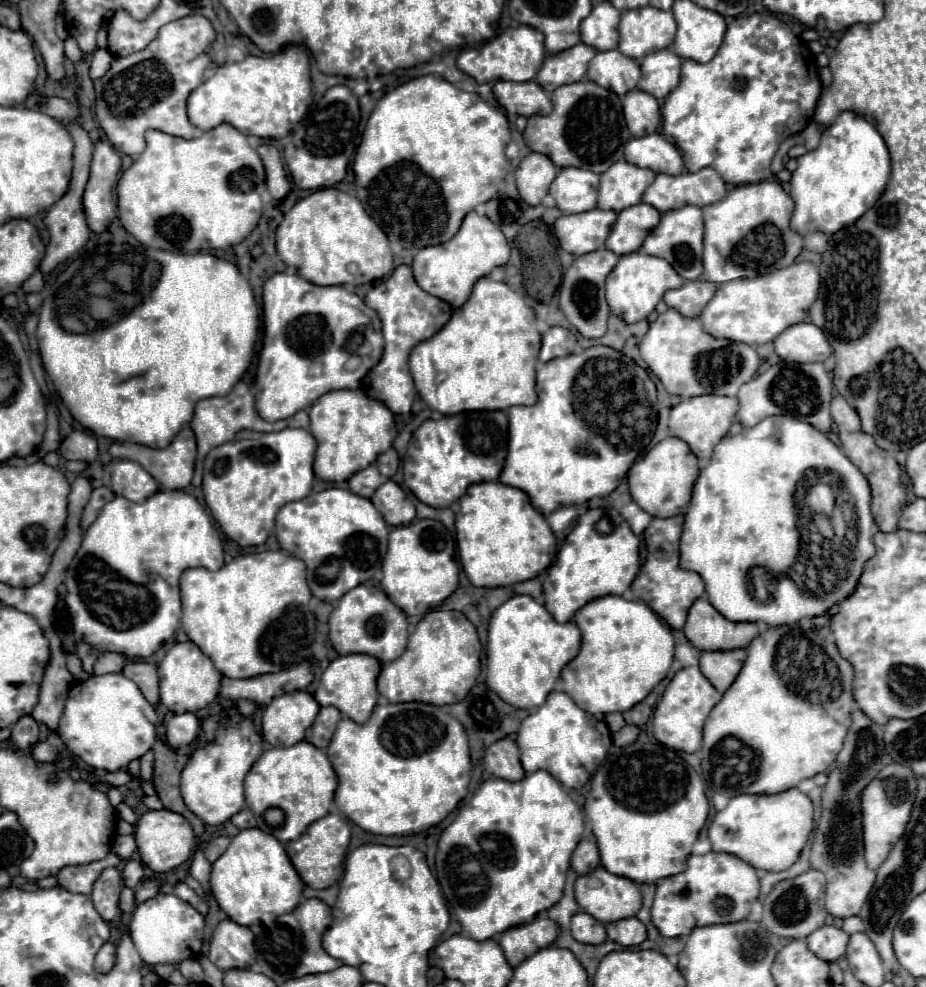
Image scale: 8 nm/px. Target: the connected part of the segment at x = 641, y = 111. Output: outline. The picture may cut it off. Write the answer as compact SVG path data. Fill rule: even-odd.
M631 90L631 94L625 96L623 116L633 138L653 134L661 126L659 104L651 94L643 94L643 90Z

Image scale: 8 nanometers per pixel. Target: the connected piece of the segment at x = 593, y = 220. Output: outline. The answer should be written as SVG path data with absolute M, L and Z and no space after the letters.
M599 208L583 214L567 214L557 218L557 222L553 224L553 232L565 252L581 256L595 252L605 244L615 218L617 214L613 210L605 212Z

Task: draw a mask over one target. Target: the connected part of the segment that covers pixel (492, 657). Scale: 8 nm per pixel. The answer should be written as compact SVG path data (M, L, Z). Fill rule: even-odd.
M513 596L503 602L489 620L487 686L515 708L537 708L553 690L563 666L579 654L579 642L581 634L575 622L559 624L545 606L537 604L531 596Z

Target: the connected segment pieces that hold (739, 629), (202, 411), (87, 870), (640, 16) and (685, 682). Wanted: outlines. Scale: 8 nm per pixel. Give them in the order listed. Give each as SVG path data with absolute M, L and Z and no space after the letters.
M699 598L689 610L683 632L697 650L723 652L747 648L761 628L751 622L729 622L705 598Z
M239 382L235 384L235 388L223 396L223 398L205 398L199 400L195 406L195 416L191 420L191 428L195 432L197 438L197 446L199 446L199 454L197 454L197 466L195 466L195 476L193 476L193 486L201 486L201 472L203 472L203 460L205 456L215 448L221 446L223 442L229 442L235 438L235 434L239 430L253 430L253 432L279 432L287 428L287 420L279 420L279 422L265 422L263 418L257 416L255 412L255 398L251 394L251 390L247 388L247 384Z
M109 854L105 860L97 860L97 862L91 862L85 866L65 866L57 874L59 886L63 886L65 890L75 892L75 894L91 894L93 882L101 874L101 870L107 866L117 866L119 862L121 862L119 856Z
M645 6L627 10L619 24L619 52L643 60L655 50L665 50L675 40L675 18L671 12Z
M689 666L679 670L669 686L663 692L661 702L655 708L653 714L653 734L655 738L681 752L697 752L701 748L701 738L703 738L703 724L713 710L713 706L721 700L721 694L711 686L711 682L701 674L699 666Z

